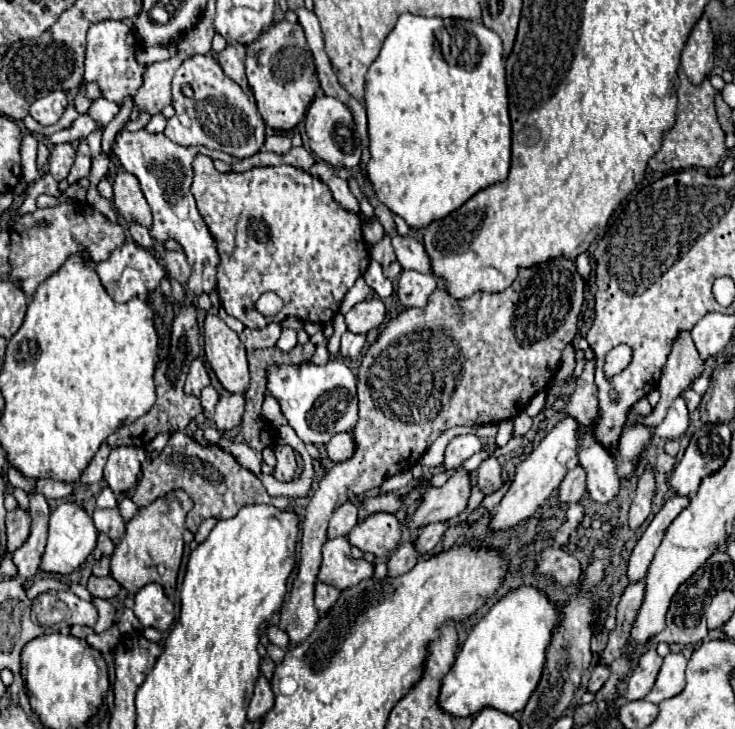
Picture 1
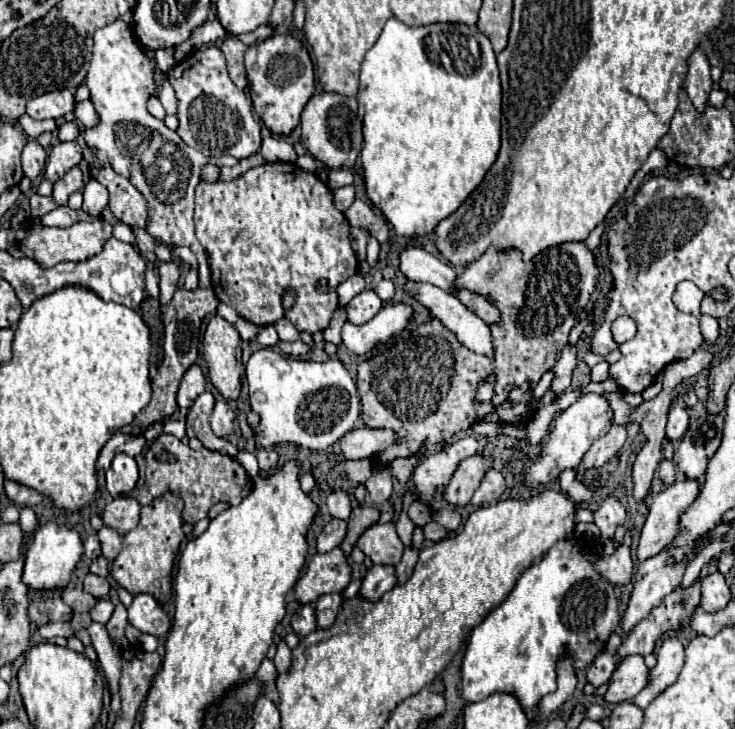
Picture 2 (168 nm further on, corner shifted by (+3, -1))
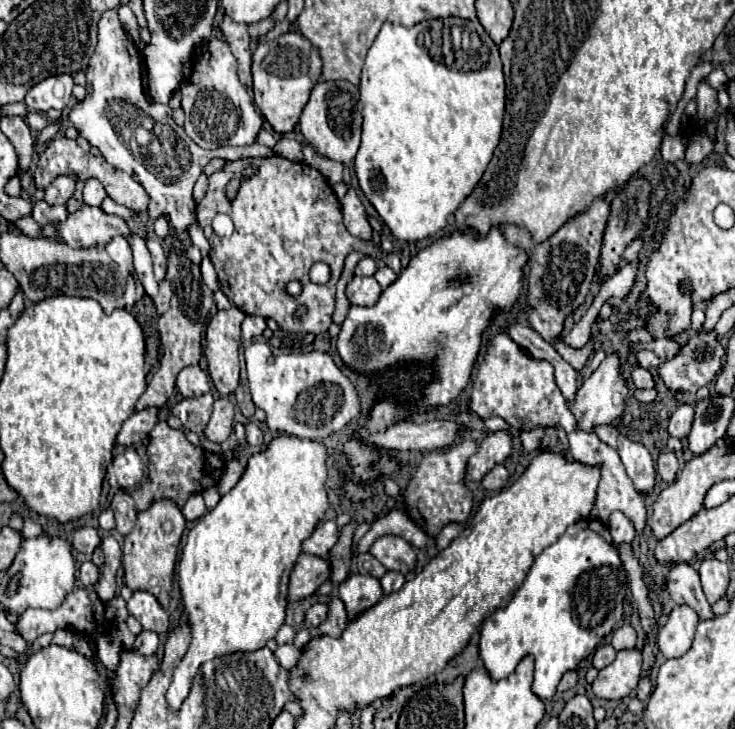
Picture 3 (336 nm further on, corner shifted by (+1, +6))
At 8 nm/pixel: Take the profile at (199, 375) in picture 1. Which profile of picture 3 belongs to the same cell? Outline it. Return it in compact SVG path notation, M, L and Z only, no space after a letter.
M187 366L177 376L177 390L183 394L183 398L195 398L203 396L210 391L210 378L206 371L199 366Z

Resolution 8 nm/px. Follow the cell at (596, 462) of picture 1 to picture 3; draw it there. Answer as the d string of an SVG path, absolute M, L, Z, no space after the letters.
M621 512L611 514L607 526L609 526L609 532L611 532L615 544L631 544L633 542L635 528L633 528L631 520L625 514L621 514Z

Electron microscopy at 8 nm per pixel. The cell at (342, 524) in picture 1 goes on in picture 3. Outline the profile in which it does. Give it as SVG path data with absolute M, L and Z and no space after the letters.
M333 520L321 522L313 530L313 534L307 540L303 540L301 550L305 554L313 554L313 556L327 556L329 550L335 546L337 536L339 536L339 528L337 528L337 524Z

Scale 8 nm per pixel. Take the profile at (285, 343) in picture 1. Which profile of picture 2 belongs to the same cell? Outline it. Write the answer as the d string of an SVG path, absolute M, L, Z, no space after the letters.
M265 325L263 329L259 329L259 335L255 341L261 343L263 347L275 347L279 343L279 335L277 335L273 325Z

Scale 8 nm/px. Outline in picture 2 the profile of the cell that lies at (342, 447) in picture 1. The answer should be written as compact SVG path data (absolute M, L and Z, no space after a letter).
M353 429L349 435L343 435L339 445L345 459L367 459L381 449L389 447L395 441L393 431L389 429Z

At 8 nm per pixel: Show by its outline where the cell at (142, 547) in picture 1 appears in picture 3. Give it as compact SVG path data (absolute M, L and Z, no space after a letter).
M157 500L145 512L139 512L137 524L123 542L123 570L125 584L135 590L151 592L163 608L169 606L169 594L173 586L173 570L177 560L177 550L181 542L181 534L185 530L185 518L181 510L169 500Z

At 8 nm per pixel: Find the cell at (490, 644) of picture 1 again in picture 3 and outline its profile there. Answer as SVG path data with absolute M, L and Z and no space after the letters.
M579 520L571 524L565 534L545 548L531 566L525 582L515 592L509 606L495 610L481 626L481 642L479 642L479 654L485 664L485 668L491 672L493 680L507 678L519 660L525 654L535 656L535 682L533 692L545 700L555 694L555 688L561 680L561 676L567 670L577 670L579 662L587 658L597 644L613 630L613 626L623 616L623 602L627 594L627 574L621 564L619 552L613 546L613 538L607 530L607 526L599 520Z

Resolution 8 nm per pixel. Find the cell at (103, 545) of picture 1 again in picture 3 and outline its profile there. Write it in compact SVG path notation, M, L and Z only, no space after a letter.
M79 528L75 534L73 534L73 548L77 552L83 552L87 556L93 554L93 550L101 544L101 538L97 534L95 528Z

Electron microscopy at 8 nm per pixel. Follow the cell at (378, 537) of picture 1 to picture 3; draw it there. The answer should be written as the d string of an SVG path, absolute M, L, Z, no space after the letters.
M381 536L373 542L371 550L369 550L387 570L395 570L401 574L407 574L411 570L415 570L417 566L417 554L415 550L409 546L407 540L399 538L399 536Z

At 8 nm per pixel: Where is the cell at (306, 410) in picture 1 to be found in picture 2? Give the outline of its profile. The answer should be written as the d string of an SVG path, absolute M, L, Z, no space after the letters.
M261 349L247 363L249 401L260 417L255 431L257 447L275 447L283 441L297 443L311 451L323 451L339 441L347 431L359 427L361 399L349 371L339 359L323 363L283 357L273 349Z

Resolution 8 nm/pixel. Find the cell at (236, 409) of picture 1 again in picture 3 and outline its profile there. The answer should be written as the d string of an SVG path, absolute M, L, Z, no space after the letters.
M227 398L215 400L211 420L205 426L203 436L211 442L217 442L217 444L225 442L229 438L229 434L233 432L233 416L235 416L235 408Z

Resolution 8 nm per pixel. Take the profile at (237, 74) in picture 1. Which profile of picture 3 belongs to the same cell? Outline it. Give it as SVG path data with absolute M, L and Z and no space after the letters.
M229 16L221 22L221 32L231 46L233 56L239 62L239 80L243 86L251 86L251 48L249 48L249 34L247 24L237 24Z

